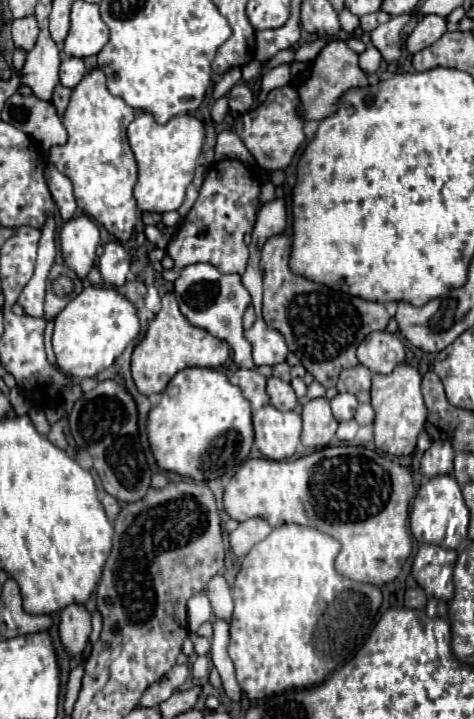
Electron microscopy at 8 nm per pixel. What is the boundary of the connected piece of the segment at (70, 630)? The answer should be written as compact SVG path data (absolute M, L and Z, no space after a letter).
M68 605L62 611L60 621L60 641L70 657L80 655L90 637L90 613L82 605Z

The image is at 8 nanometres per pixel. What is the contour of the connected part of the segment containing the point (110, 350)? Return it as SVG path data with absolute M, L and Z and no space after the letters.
M84 287L54 319L52 349L60 369L74 379L96 377L108 369L126 345L140 333L136 307L112 287Z

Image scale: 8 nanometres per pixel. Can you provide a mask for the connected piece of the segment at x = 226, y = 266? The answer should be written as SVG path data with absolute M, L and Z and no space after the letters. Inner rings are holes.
M224 159L208 171L200 195L190 209L186 221L168 243L166 253L174 259L174 269L184 269L192 263L210 263L220 273L242 275L248 261L244 235L254 229L260 211L260 179L238 159ZM222 167L222 169L216 169Z

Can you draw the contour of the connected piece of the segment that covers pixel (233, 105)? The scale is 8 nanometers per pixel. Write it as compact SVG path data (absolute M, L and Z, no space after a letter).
M246 85L232 87L232 91L228 93L228 99L230 99L230 109L234 113L246 113L248 109L252 109L252 103L254 103L252 91Z

